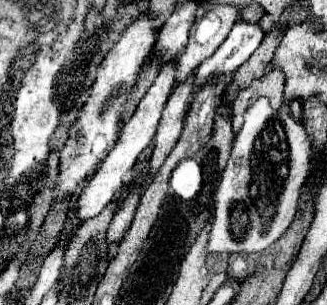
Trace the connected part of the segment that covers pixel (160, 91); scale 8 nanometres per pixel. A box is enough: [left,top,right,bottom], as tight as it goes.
[78,60,176,222]

